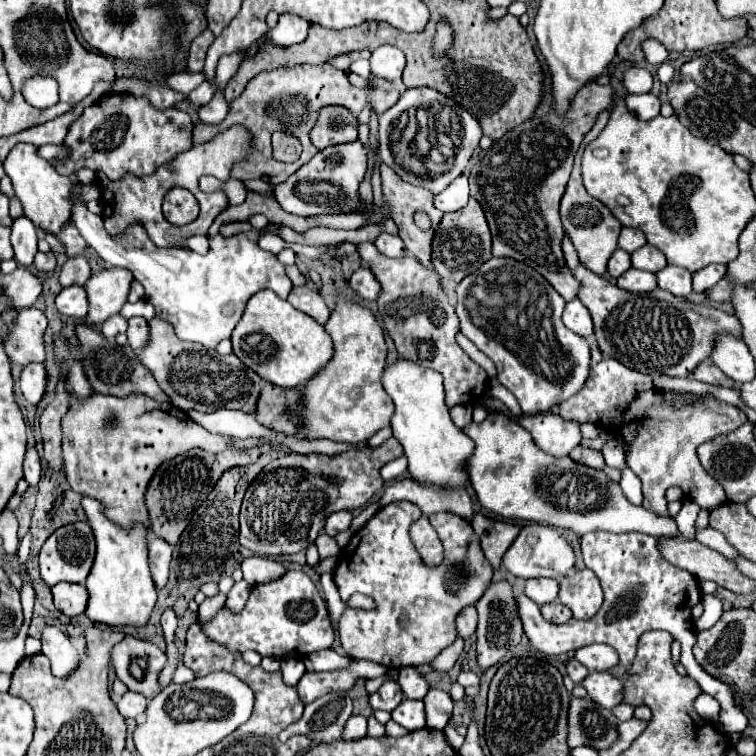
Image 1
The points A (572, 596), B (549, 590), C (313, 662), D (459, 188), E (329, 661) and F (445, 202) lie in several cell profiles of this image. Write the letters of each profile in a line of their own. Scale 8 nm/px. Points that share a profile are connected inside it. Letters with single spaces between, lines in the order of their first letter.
A
B
C E
D F

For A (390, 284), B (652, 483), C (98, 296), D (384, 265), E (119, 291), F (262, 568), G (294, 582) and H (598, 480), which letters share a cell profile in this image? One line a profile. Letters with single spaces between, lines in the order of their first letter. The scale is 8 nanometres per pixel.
A D
B
C E
F
G
H

